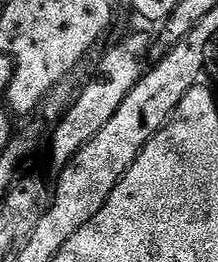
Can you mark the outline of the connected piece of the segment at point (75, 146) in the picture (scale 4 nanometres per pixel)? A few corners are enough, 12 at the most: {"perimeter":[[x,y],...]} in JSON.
{"perimeter":[[143,34],[104,52],[107,74],[80,92],[51,138],[51,162],[68,166],[113,120],[143,77]]}

